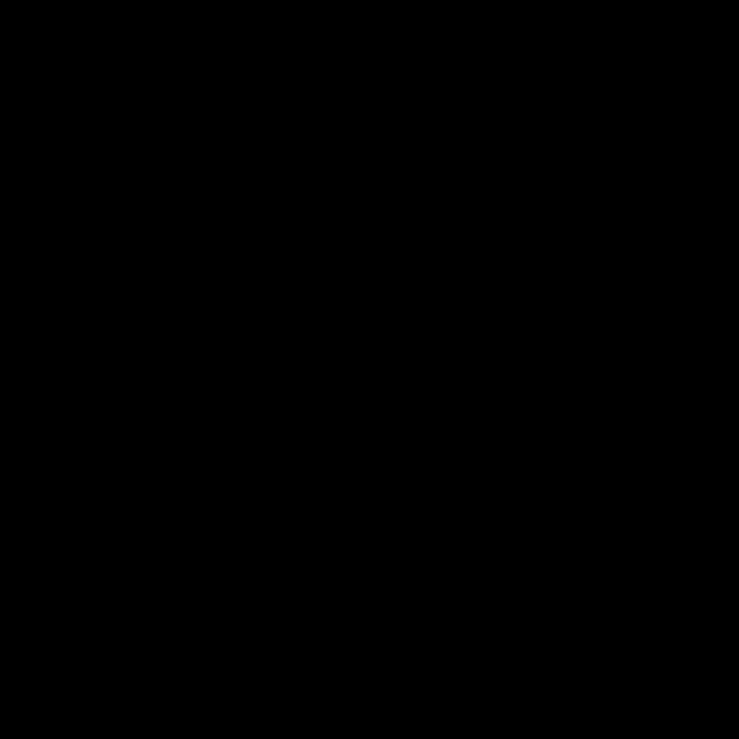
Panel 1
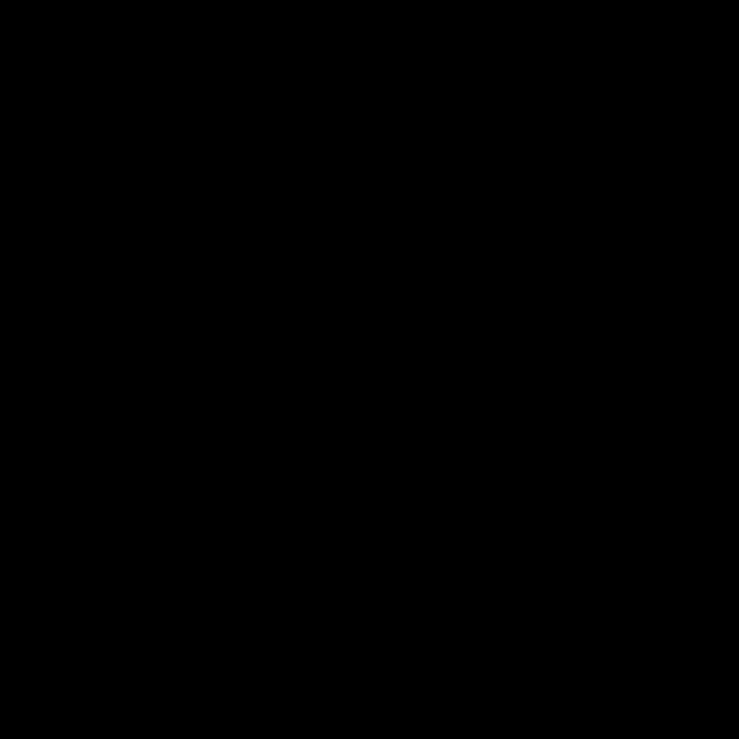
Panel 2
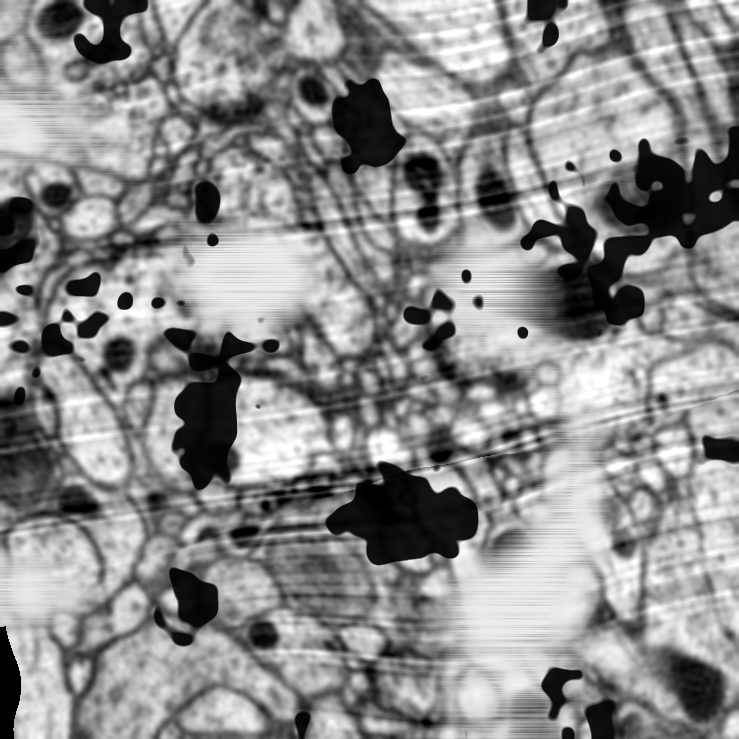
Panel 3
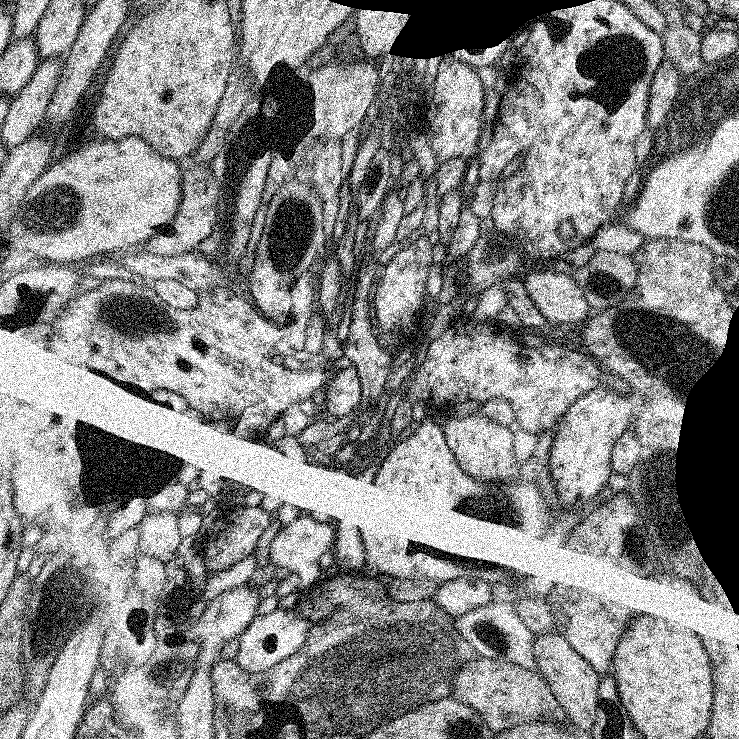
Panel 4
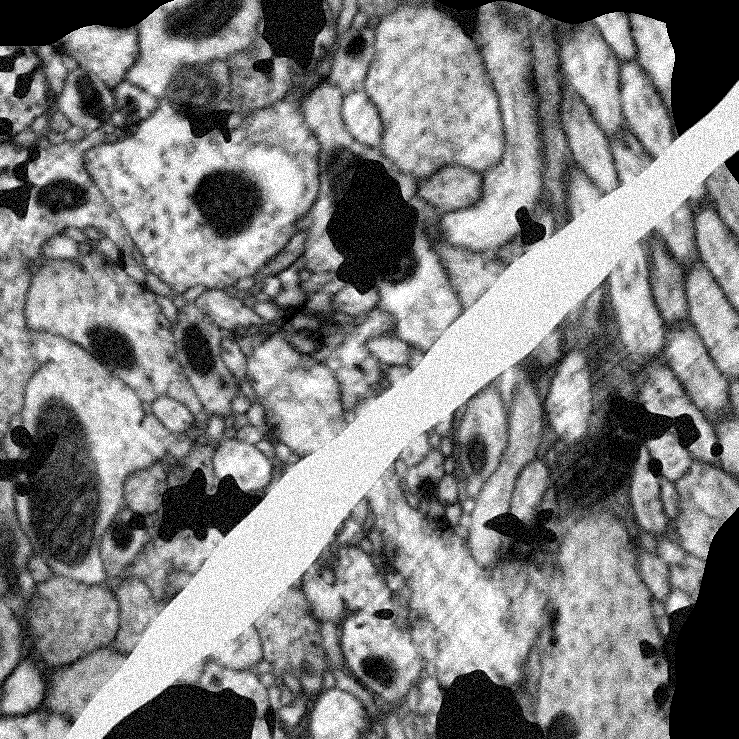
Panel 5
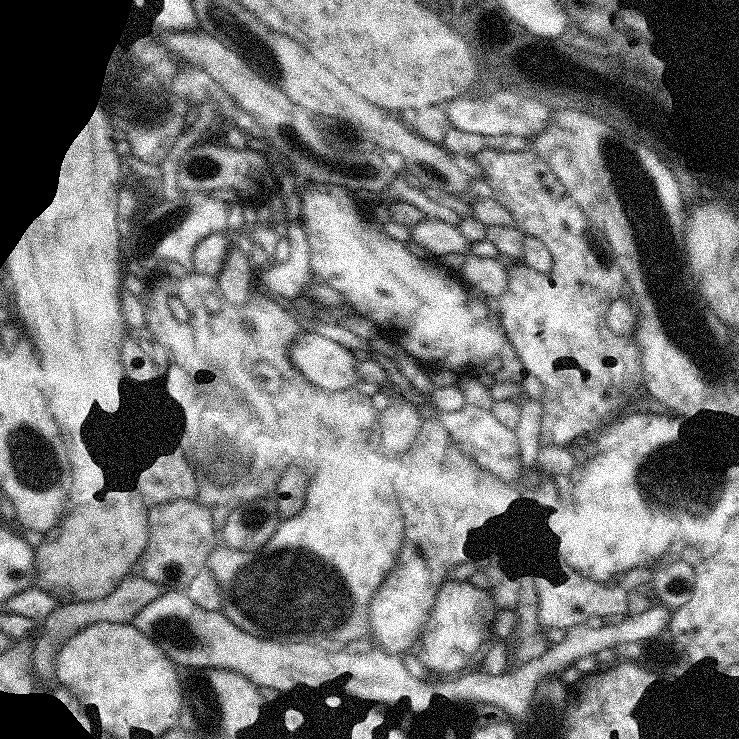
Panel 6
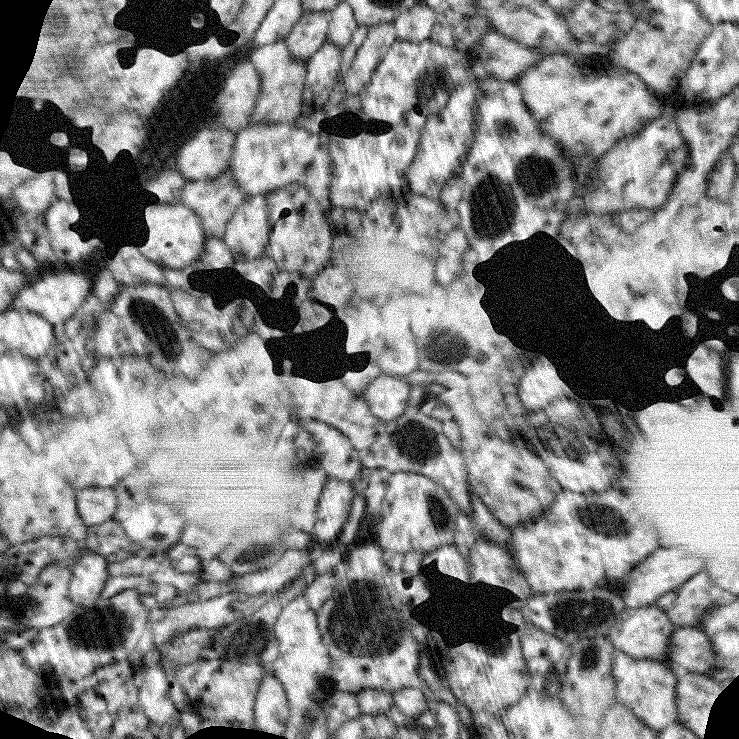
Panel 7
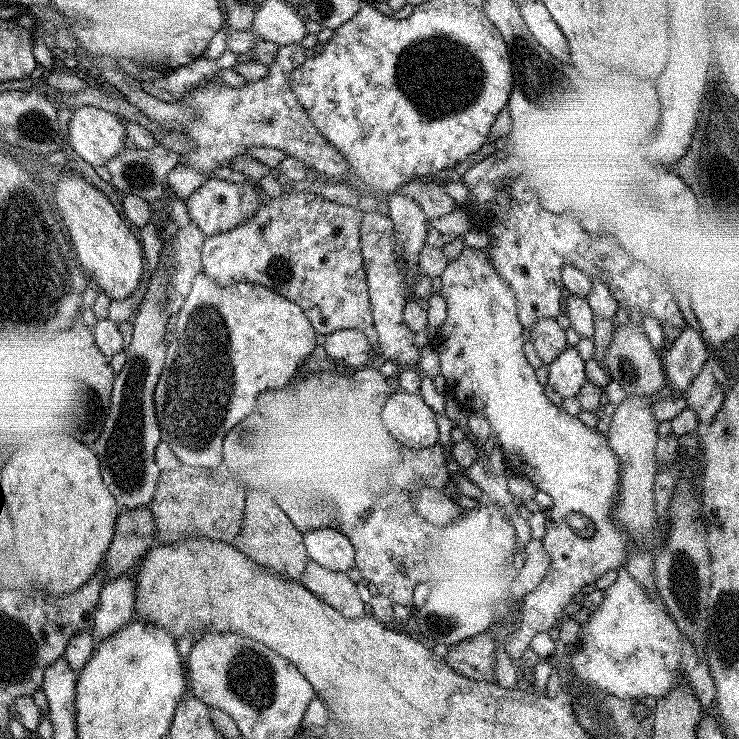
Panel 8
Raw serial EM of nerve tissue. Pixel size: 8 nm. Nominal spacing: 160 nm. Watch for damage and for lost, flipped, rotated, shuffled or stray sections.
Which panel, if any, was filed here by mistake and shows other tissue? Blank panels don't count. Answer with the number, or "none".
7

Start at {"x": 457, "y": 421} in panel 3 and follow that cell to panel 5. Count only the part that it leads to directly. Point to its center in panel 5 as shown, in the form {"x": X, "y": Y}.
{"x": 414, "y": 447}

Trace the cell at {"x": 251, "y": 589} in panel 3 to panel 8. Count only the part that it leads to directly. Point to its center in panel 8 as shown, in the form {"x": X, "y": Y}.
{"x": 212, "y": 504}

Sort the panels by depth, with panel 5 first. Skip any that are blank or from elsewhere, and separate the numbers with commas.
5, 8, 6, 4, 3

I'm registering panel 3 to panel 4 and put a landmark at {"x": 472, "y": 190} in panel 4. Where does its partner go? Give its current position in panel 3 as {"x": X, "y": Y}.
{"x": 178, "y": 123}

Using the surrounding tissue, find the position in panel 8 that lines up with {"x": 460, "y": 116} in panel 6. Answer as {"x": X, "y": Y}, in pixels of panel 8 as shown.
{"x": 707, "y": 364}

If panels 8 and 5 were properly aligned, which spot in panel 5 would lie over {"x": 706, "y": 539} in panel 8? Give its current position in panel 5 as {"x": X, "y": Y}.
{"x": 542, "y": 663}

